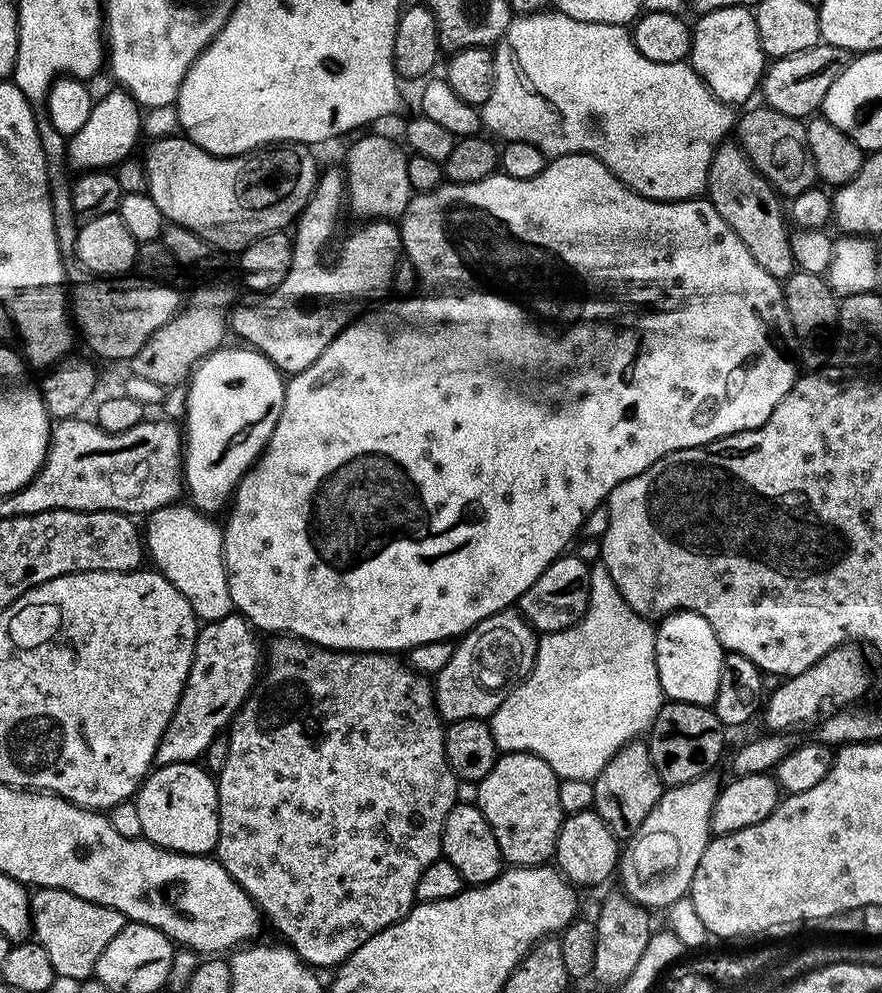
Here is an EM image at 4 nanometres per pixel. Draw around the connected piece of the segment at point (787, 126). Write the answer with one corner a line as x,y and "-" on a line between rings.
767,106
759,107
749,107
744,110
749,112
739,113
734,125
735,143
740,145
750,163
771,182
781,197
791,198
802,194
802,190
810,190
818,177
814,154
810,154
810,142
806,138
805,121

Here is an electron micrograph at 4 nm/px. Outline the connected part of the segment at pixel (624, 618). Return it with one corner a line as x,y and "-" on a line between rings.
597,562
591,565
591,570
590,602
587,610
584,611
584,617
566,630
549,632
539,637
537,656
533,668
524,680
516,684
507,693
505,700
501,702
496,712
491,715
490,723
494,734
494,742
501,753
529,752
545,760
556,771
556,775
561,778
582,778
583,780
593,781
602,770
602,766
606,766
606,762
610,762
610,758
614,758
614,754
618,754
620,748
623,748
629,740
637,739
641,734
647,733
658,714
661,704
665,703
666,697
658,678
656,629
653,621
647,616
639,616
634,610
630,610
626,598
622,598
622,594
618,594
618,586
614,586
614,578
610,578
610,570
606,570
604,563

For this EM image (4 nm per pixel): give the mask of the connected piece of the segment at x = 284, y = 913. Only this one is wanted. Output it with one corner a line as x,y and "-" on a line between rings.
283,634
277,635
273,640
276,641
270,646
267,645
266,648
266,667
262,672
262,680
263,678
265,680
264,688
261,688
261,686
257,687
249,695
248,699
241,705
231,720
230,731
227,733
228,741
230,742
230,755
226,757
226,766
222,766
222,770
218,773
218,779
216,780
218,806
220,807
220,837
216,843
214,856
230,874
230,878
236,880
248,891
248,896
266,917
267,923
269,920
285,936
281,937
283,937
293,952
299,954
303,963
316,970
321,970
320,968
332,970
348,960
350,954
354,954
354,950
358,950
358,946
362,946
370,938
374,938
374,934
386,930
392,924
397,924
407,912
412,911
417,903
416,887
418,886
418,878
422,878
422,873
426,870
426,866
430,866
430,862
441,859
440,843
442,842
442,830
446,822
446,814
450,814
450,810
458,803
458,796
456,796
458,781
456,775
452,773
452,768
448,765
446,746
444,745
444,729
446,724
436,709
435,694
433,692
434,684
427,675
416,672
409,663
396,654
386,652
335,652
333,648
323,648
317,644
310,644
307,640
299,640
296,636
286,636

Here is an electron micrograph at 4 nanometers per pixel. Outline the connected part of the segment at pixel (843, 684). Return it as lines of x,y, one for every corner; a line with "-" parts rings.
855,643
842,644
839,648
830,650
810,670
802,670
802,674
781,679
776,689
771,689
766,703
762,708
762,720
769,733
788,734
791,728
800,728
803,724
819,721
824,707
831,700
840,702
856,702
864,692
864,664
860,661
860,652

